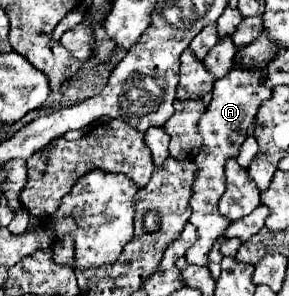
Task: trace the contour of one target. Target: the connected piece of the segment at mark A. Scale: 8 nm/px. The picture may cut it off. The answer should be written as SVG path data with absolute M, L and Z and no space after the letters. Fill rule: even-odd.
M232 69L226 77L222 77L214 83L212 101L208 105L208 111L202 115L202 119L198 123L200 135L204 137L204 145L196 157L196 161L200 163L200 171L198 171L198 177L194 183L192 199L190 199L190 207L192 207L190 223L198 229L198 241L184 255L190 265L208 265L210 249L214 247L214 243L220 237L224 237L224 231L230 225L230 221L224 215L220 215L220 211L218 211L218 201L226 191L224 167L226 167L228 159L238 157L240 145L248 137L246 131L248 131L252 119L256 117L260 103L270 99L270 95L272 95L272 89L262 83L260 71Z

